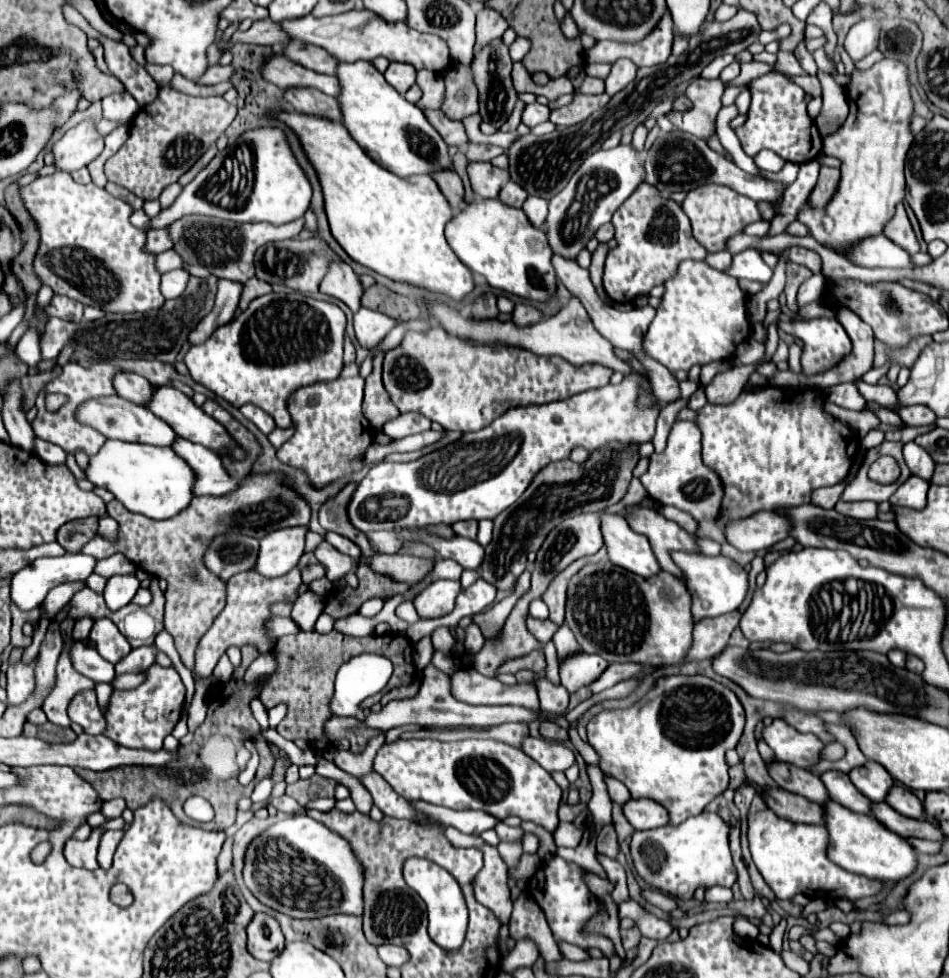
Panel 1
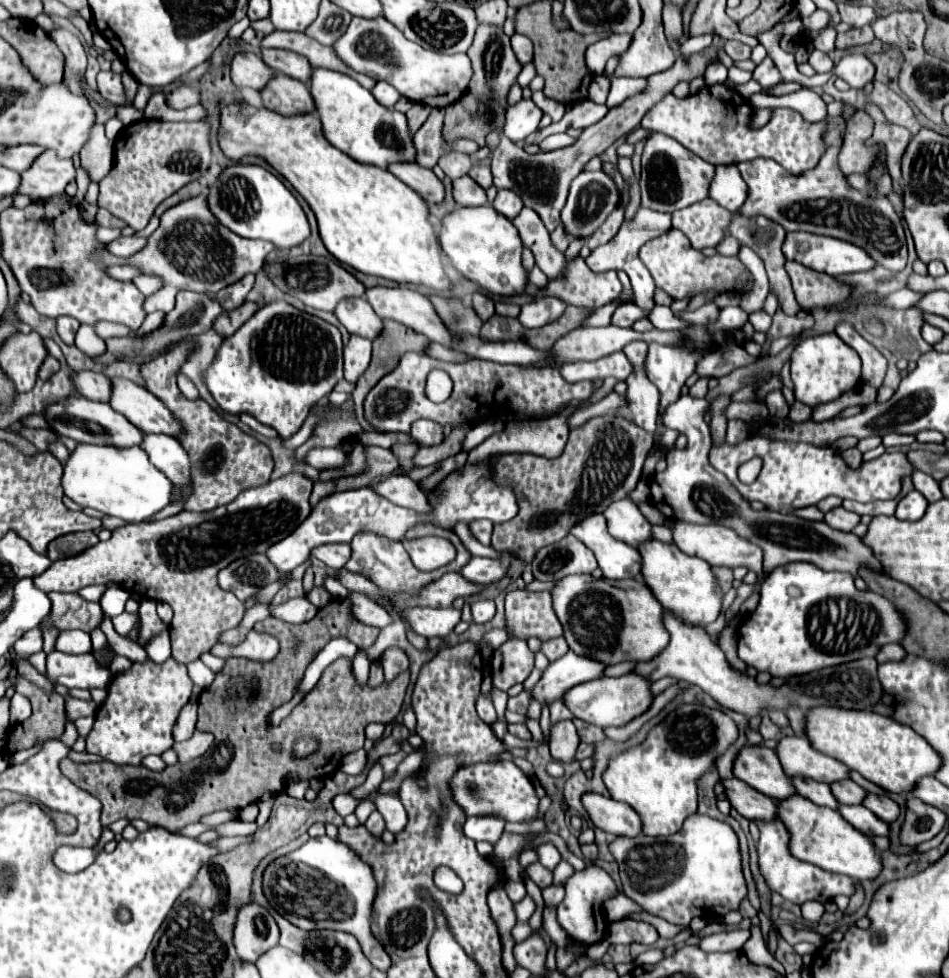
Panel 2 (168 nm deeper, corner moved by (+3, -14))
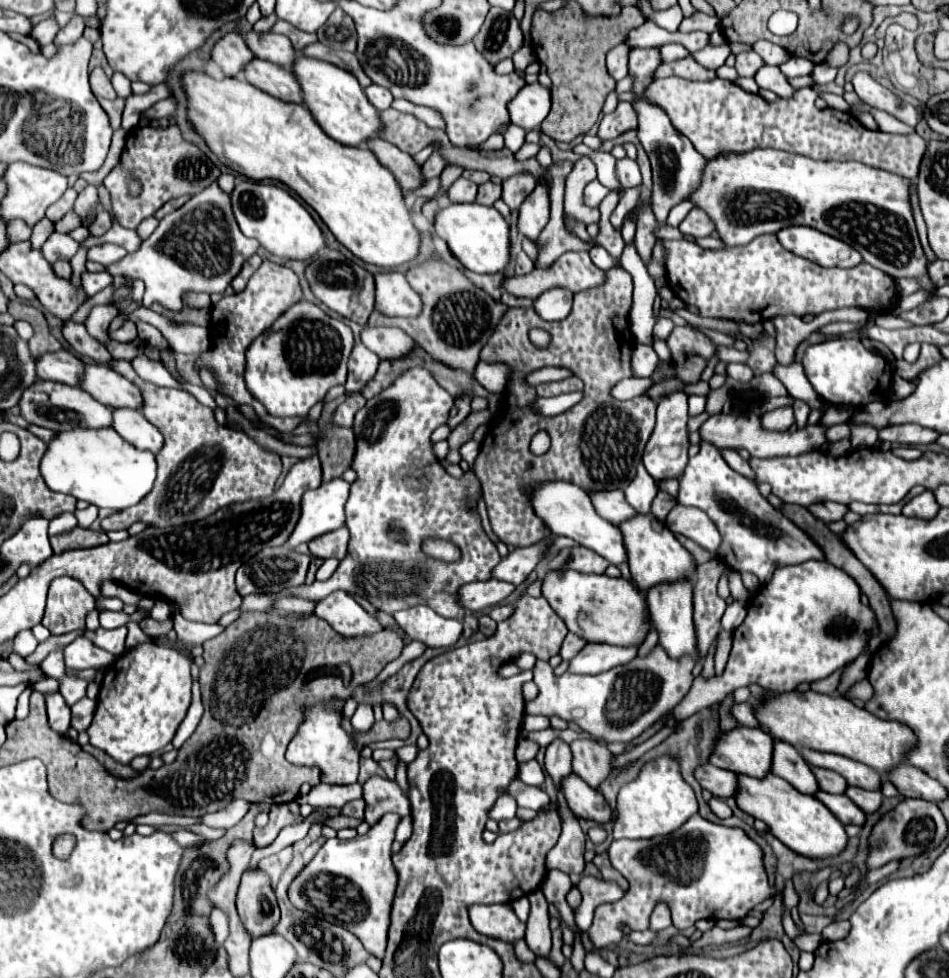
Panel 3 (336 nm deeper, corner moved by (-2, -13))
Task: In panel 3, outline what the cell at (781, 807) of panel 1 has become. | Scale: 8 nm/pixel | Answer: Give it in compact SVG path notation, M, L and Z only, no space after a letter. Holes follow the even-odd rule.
M703 764L697 768L695 778L705 790L711 790L717 798L735 798L739 792L739 778L733 772L721 770L713 764Z

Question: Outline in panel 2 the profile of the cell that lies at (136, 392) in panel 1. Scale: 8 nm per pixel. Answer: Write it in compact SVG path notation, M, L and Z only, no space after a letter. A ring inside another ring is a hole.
M78 371L70 375L74 391L92 401L108 401L110 399L110 379L104 373L96 371Z

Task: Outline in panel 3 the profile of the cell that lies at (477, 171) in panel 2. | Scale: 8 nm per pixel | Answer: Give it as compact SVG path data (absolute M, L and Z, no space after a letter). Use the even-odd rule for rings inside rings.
M485 182L479 186L479 194L477 194L477 202L483 206L493 206L495 200L501 198L501 186L493 184L493 182Z

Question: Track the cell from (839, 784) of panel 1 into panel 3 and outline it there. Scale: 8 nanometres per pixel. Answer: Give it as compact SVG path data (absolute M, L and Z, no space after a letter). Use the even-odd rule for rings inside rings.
M783 740L775 742L773 752L773 774L793 784L803 794L815 794L819 792L819 782L809 766L805 766L805 760L801 758L799 750Z

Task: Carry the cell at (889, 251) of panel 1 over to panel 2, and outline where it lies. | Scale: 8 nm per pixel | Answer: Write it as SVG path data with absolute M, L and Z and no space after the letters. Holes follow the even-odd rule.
M801 231L786 234L782 252L786 260L800 261L802 265L814 271L822 271L822 273L828 273L828 275L844 275L844 273L868 271L868 269L872 269L876 265L866 251L862 251L860 247L856 247L856 245L852 245L848 241L840 241L840 239L834 239L834 237Z

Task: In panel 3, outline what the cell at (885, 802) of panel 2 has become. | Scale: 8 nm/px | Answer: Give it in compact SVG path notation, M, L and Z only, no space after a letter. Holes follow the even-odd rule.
M849 786L849 790L845 792L845 796L849 796L867 814L877 812L881 808L881 804L883 804L883 794L881 792L869 792L869 790L861 790L857 786Z

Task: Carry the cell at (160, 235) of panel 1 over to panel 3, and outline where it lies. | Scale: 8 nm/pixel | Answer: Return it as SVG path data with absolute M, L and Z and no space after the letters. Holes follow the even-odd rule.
M83 272L83 274L81 274L81 282L83 282L83 286L85 286L85 292L87 292L89 296L93 296L93 294L97 294L99 290L111 286L111 284L113 284L113 278L111 278L109 272Z

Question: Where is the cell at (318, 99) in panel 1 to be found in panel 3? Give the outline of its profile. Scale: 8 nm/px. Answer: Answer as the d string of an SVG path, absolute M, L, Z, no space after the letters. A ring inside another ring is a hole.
M255 58L249 64L249 70L245 70L245 80L249 80L255 88L267 92L273 98L279 98L283 102L295 102L303 104L301 96L301 84L297 76L281 66L273 66L271 62Z

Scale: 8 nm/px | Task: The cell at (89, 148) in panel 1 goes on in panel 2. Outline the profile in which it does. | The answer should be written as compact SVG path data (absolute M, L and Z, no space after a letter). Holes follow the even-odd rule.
M44 151L26 171L20 173L22 181L18 193L28 195L32 203L38 203L62 193L74 177L76 169L70 159L58 159L54 151Z

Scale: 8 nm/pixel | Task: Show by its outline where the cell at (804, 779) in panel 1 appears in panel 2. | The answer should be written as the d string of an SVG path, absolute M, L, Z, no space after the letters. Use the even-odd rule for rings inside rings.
M746 743L734 759L732 773L734 777L742 779L750 787L772 799L786 799L792 793L796 793L790 779L784 775L784 769L780 767L776 753L768 749L764 743Z

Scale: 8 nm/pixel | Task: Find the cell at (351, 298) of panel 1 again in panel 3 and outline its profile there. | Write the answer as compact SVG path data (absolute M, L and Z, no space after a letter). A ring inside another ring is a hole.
M365 326L361 332L361 340L379 358L397 358L397 354L405 354L405 350L409 350L409 346L413 346L413 338L409 338L401 328Z

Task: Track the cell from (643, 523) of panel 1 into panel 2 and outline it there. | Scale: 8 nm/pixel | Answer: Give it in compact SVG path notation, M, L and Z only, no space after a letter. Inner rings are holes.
M620 499L616 503L610 503L604 509L604 517L608 521L608 531L616 539L632 547L638 547L640 543L652 539L650 523L630 499Z

